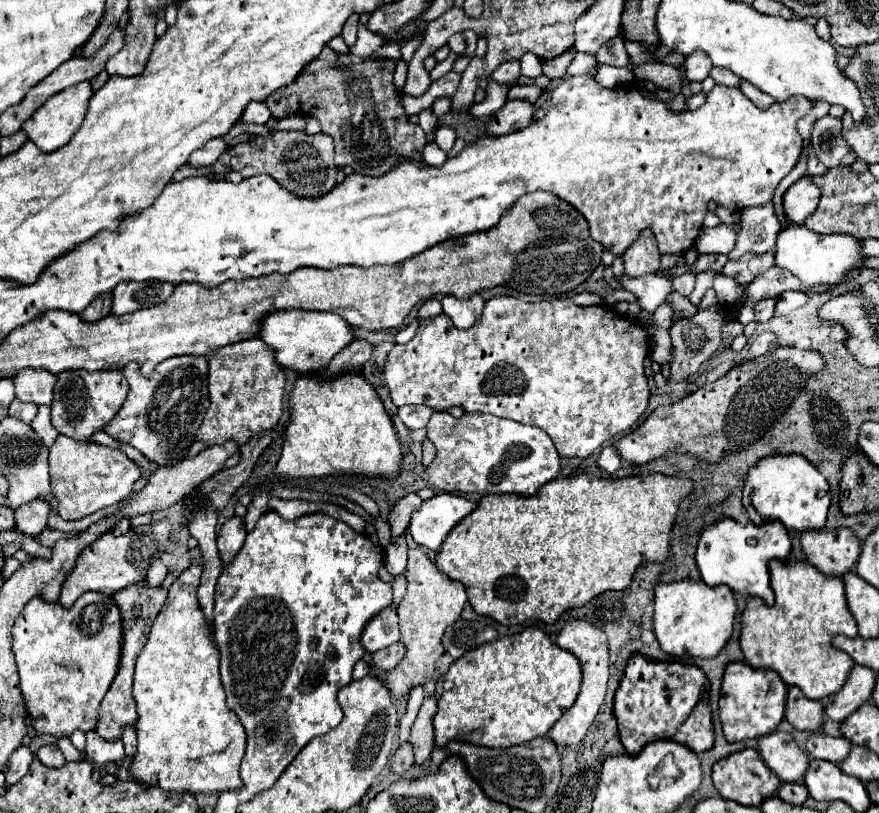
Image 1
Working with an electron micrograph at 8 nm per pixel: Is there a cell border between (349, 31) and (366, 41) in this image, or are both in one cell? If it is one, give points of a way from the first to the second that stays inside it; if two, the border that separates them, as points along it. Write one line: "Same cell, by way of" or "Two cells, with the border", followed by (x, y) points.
Two cells, with the border (349, 47), (352, 47), (357, 40), (357, 27), (359, 25), (359, 22)

